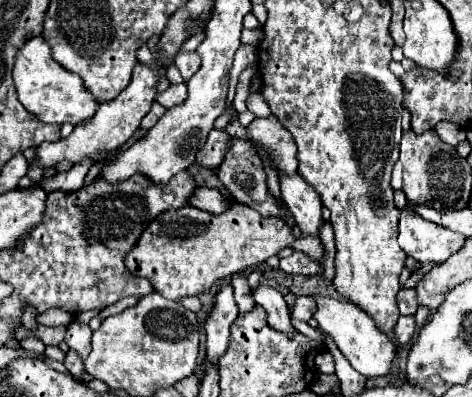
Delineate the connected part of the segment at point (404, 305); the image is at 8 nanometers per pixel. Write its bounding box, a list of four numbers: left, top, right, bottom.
[396,290,418,316]

